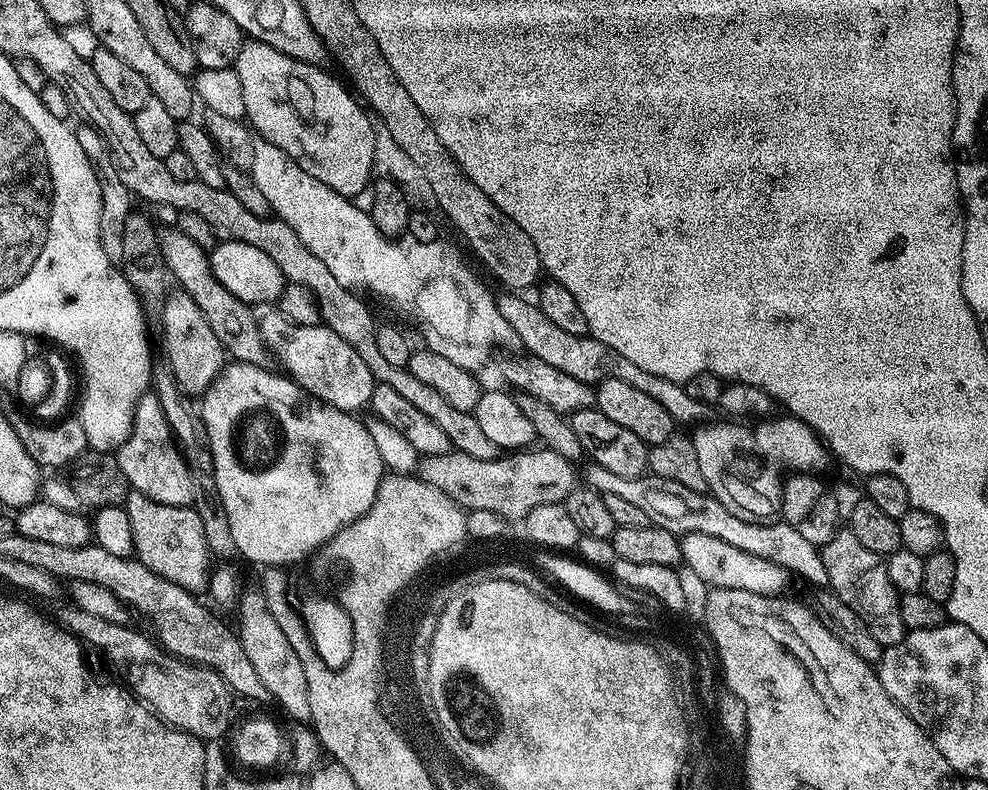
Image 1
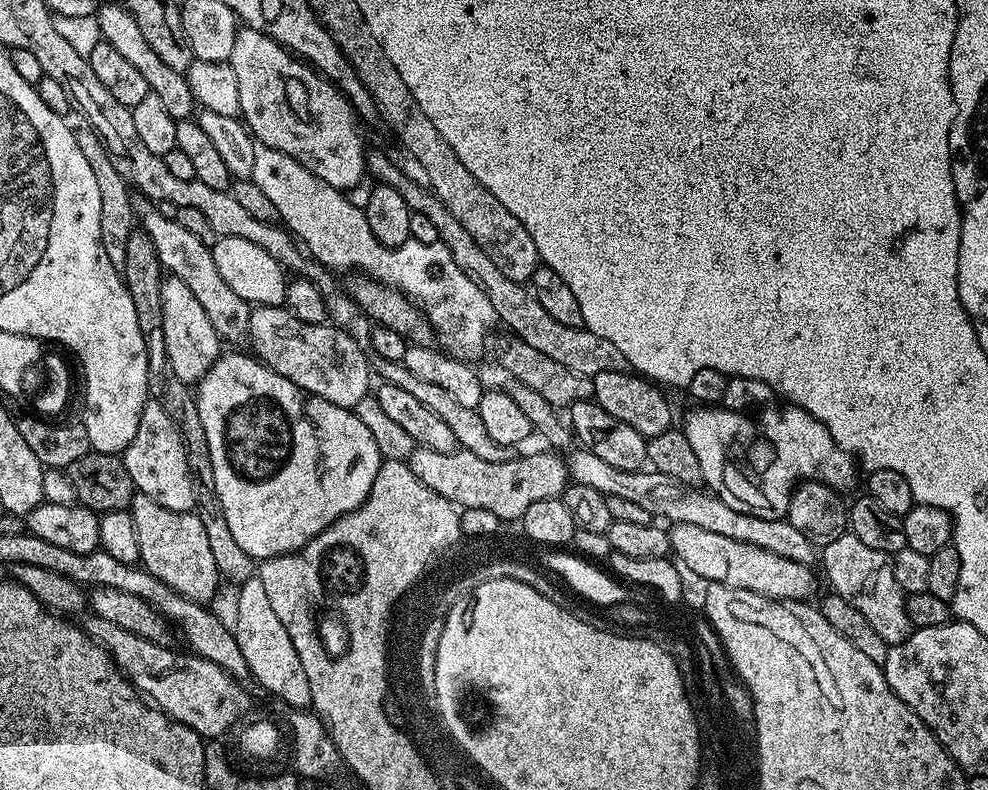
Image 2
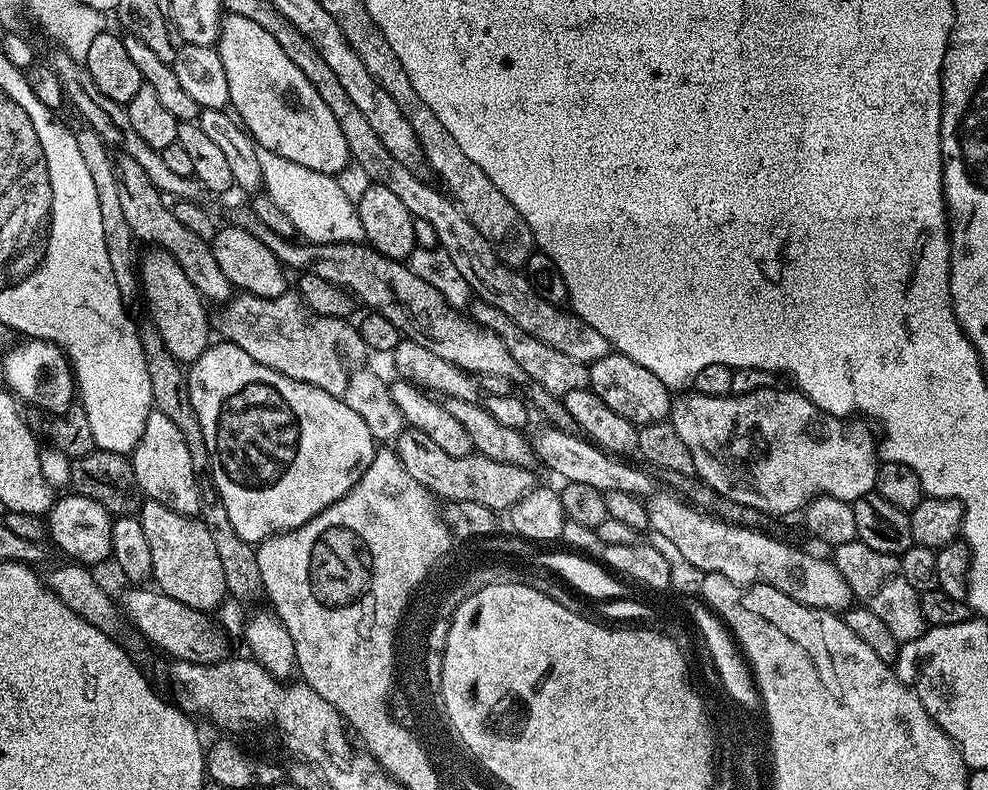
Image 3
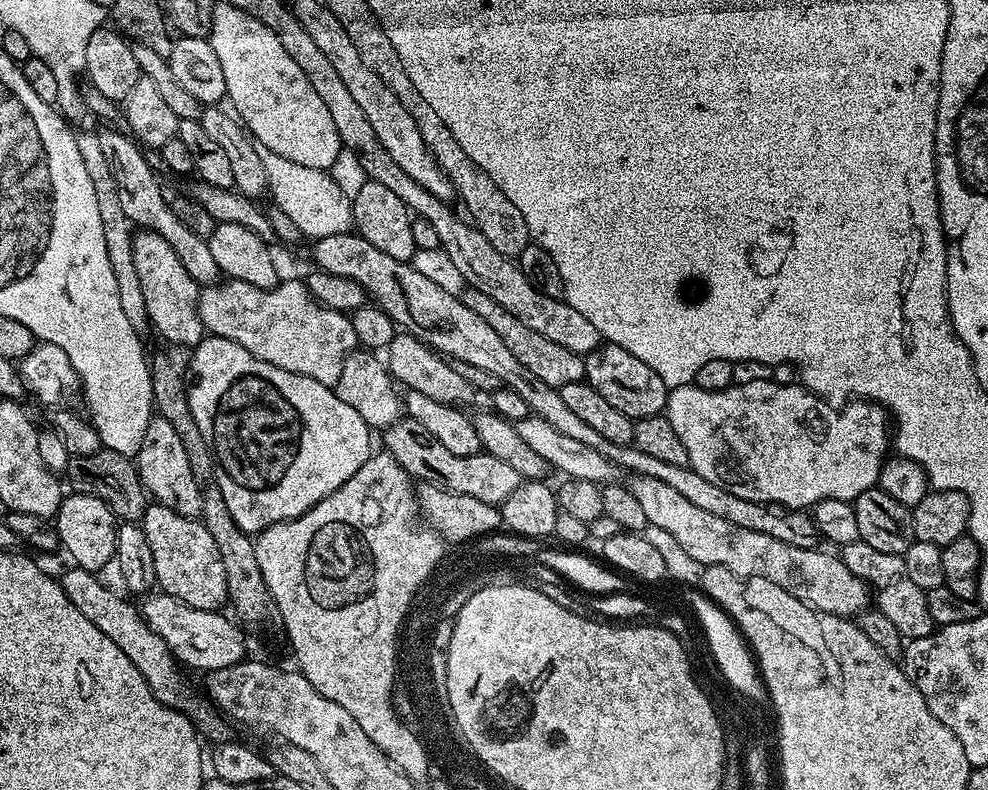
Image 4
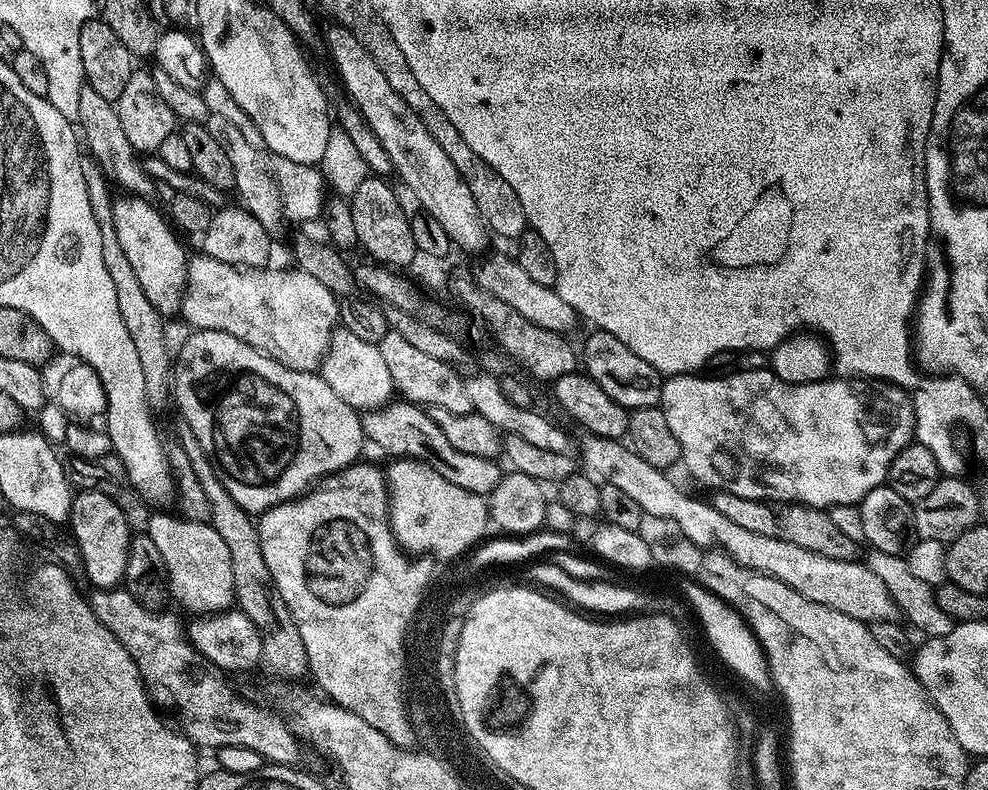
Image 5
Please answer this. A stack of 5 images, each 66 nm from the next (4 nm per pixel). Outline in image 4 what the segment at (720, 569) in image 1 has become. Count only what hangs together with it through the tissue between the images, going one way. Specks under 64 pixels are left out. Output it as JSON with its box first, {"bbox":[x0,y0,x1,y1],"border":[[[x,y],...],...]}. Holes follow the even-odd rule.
{"bbox":[630,476,870,618],"border":[[[640,476],[630,484],[632,493],[638,498],[649,525],[661,527],[690,554],[695,561],[704,564],[726,566],[735,576],[747,578],[757,576],[782,586],[786,594],[794,594],[798,602],[810,606],[819,612],[829,612],[835,616],[856,618],[870,604],[870,589],[863,580],[859,580],[844,565],[839,555],[831,556],[828,552],[818,552],[813,548],[799,548],[787,545],[778,538],[755,530],[744,530],[734,526],[707,510],[700,510],[693,502],[678,494],[666,482],[654,477]]]}

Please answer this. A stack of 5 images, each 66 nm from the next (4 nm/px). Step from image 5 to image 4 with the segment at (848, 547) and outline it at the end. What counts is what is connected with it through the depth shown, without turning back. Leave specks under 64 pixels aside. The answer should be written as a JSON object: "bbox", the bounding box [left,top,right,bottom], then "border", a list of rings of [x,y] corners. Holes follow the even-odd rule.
{"bbox":[611,443,818,548],"border":[[[614,443],[611,463],[615,464],[617,469],[632,470],[633,475],[654,477],[658,481],[666,482],[668,486],[673,487],[678,494],[682,494],[684,498],[689,499],[700,510],[707,510],[710,514],[715,514],[718,518],[732,522],[734,526],[741,526],[744,530],[755,530],[759,533],[768,534],[770,537],[786,542],[787,545],[794,545],[799,548],[813,548],[817,545],[818,533],[815,524],[811,515],[805,511],[780,511],[756,503],[753,500],[739,498],[736,494],[731,494],[728,490],[723,490],[722,487],[714,485],[706,478],[702,478],[690,466],[672,466],[670,463],[661,462],[658,458],[651,457],[650,454],[644,454],[632,444]]]}

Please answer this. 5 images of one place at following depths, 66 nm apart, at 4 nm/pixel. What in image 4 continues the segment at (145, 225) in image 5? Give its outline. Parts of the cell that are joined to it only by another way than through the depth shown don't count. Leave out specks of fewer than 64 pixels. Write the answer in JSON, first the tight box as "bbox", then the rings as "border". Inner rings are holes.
{"bbox":[132,230,206,350],"border":[[[140,230],[132,237],[134,270],[138,270],[138,282],[142,282],[142,298],[146,298],[148,323],[164,340],[181,344],[191,350],[204,339],[206,329],[200,317],[200,290],[194,278],[182,266],[181,259],[170,248],[166,238],[157,232]]]}

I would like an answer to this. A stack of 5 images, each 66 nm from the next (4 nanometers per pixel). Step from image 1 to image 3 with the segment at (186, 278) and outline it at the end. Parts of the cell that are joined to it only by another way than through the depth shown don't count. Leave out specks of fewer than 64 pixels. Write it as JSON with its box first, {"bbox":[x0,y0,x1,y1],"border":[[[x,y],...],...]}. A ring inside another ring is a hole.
{"bbox":[117,158,234,303],"border":[[[127,158],[121,159],[121,161],[118,164],[117,175],[118,199],[121,201],[121,209],[125,214],[126,222],[130,225],[133,237],[137,241],[148,242],[150,243],[148,245],[170,253],[185,271],[186,278],[193,283],[194,288],[207,303],[229,303],[233,299],[234,289],[229,279],[226,278],[226,274],[219,269],[211,243],[198,237],[198,234],[191,233],[186,226],[182,226],[182,222],[174,217],[165,197],[150,182],[146,170],[142,170],[142,166],[138,166],[138,162]]]}

